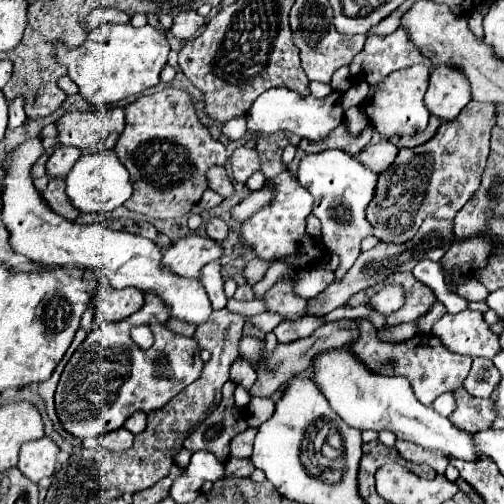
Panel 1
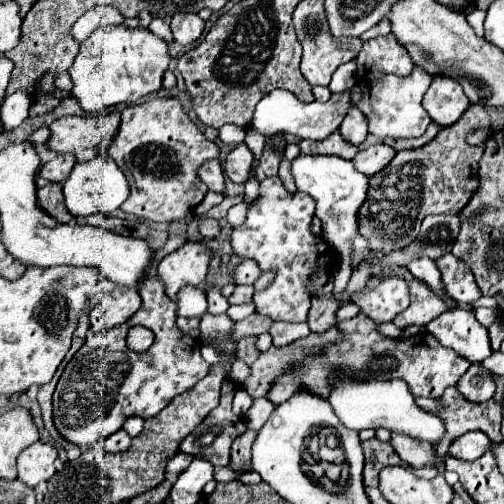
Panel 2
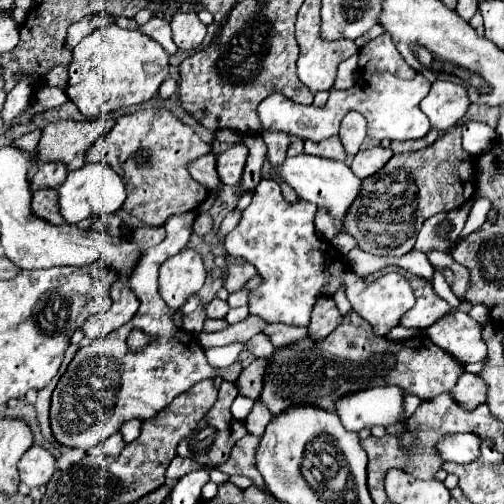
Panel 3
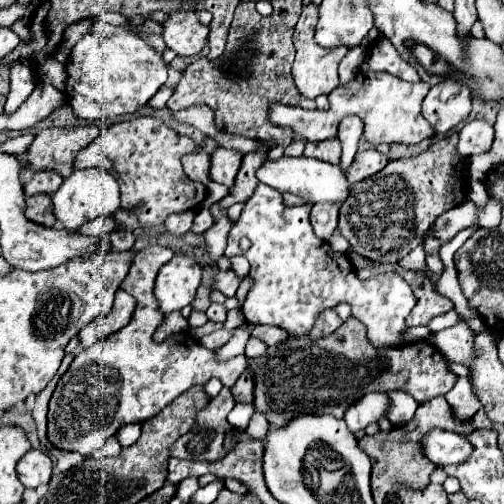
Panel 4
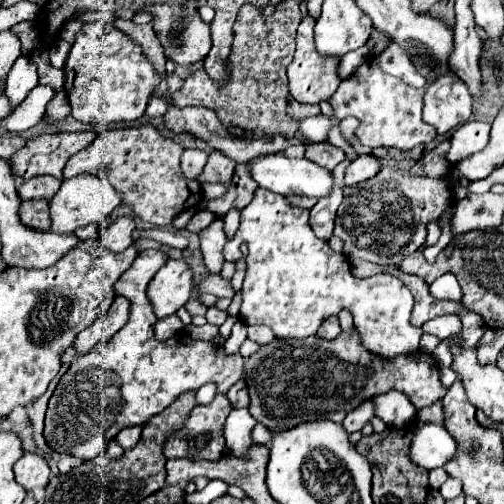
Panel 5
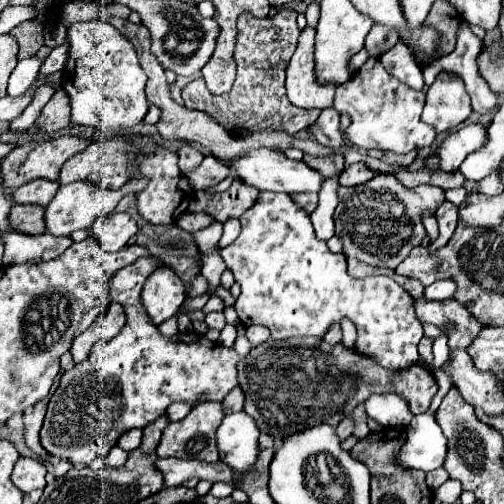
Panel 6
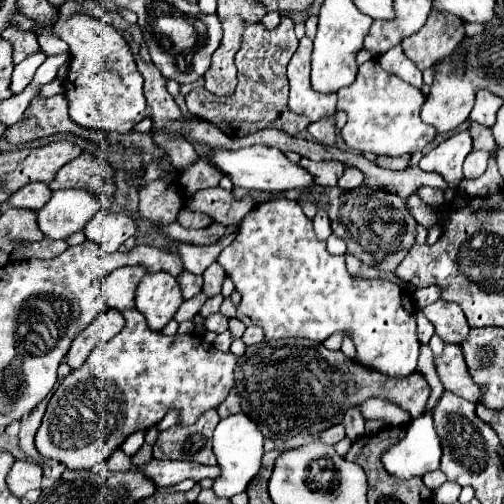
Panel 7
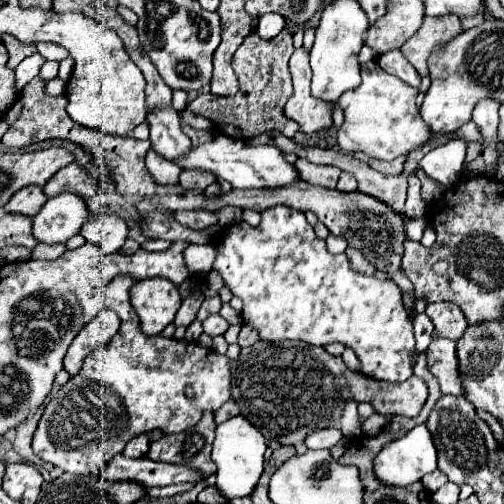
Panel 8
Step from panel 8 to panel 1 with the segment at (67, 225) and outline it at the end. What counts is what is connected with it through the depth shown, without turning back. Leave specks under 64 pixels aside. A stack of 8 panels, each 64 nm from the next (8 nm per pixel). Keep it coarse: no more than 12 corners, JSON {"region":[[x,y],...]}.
{"region":[[112,150],[86,154],[66,180],[80,212],[112,212],[132,196]]}

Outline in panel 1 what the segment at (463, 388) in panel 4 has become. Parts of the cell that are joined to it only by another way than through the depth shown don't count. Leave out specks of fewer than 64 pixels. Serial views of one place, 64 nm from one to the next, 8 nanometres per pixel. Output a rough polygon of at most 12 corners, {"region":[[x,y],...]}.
{"region":[[476,358],[462,386],[470,396],[490,398],[500,372]]}

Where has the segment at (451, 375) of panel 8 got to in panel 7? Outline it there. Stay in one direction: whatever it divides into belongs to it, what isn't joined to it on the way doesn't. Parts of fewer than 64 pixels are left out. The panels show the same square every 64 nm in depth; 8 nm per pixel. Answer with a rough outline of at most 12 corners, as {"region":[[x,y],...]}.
{"region":[[456,344],[434,356],[444,390],[478,402],[464,356]]}

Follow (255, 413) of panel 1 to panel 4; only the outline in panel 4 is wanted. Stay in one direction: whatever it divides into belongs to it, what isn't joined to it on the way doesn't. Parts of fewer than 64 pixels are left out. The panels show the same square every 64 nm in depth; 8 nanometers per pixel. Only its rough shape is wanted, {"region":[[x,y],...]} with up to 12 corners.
{"region":[[254,414],[246,434],[254,440],[264,440],[268,420],[264,414]]}

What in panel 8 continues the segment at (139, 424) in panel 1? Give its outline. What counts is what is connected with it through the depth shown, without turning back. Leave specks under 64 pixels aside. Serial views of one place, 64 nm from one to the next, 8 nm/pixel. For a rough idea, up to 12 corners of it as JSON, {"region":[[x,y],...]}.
{"region":[[146,434],[132,438],[122,454],[142,458],[150,448]]}

